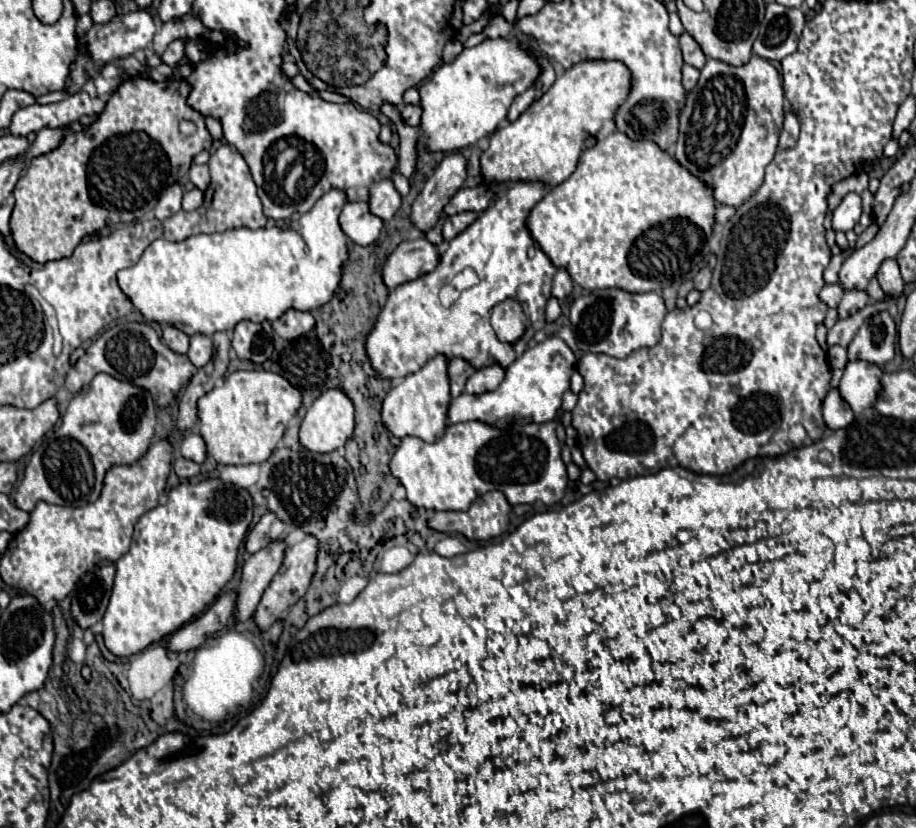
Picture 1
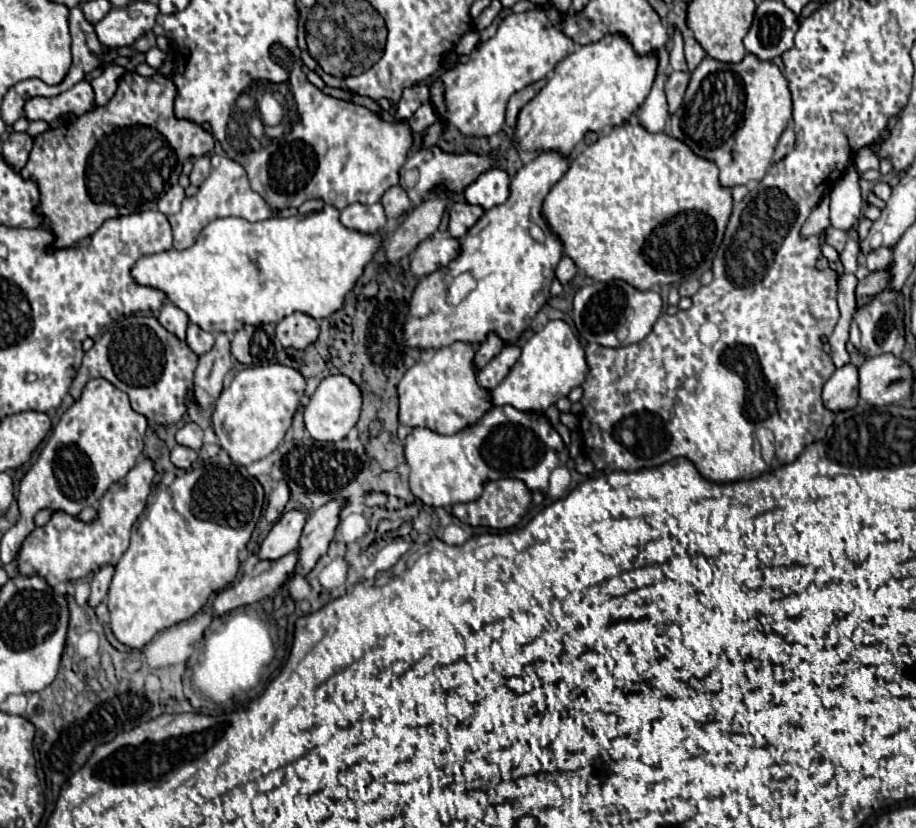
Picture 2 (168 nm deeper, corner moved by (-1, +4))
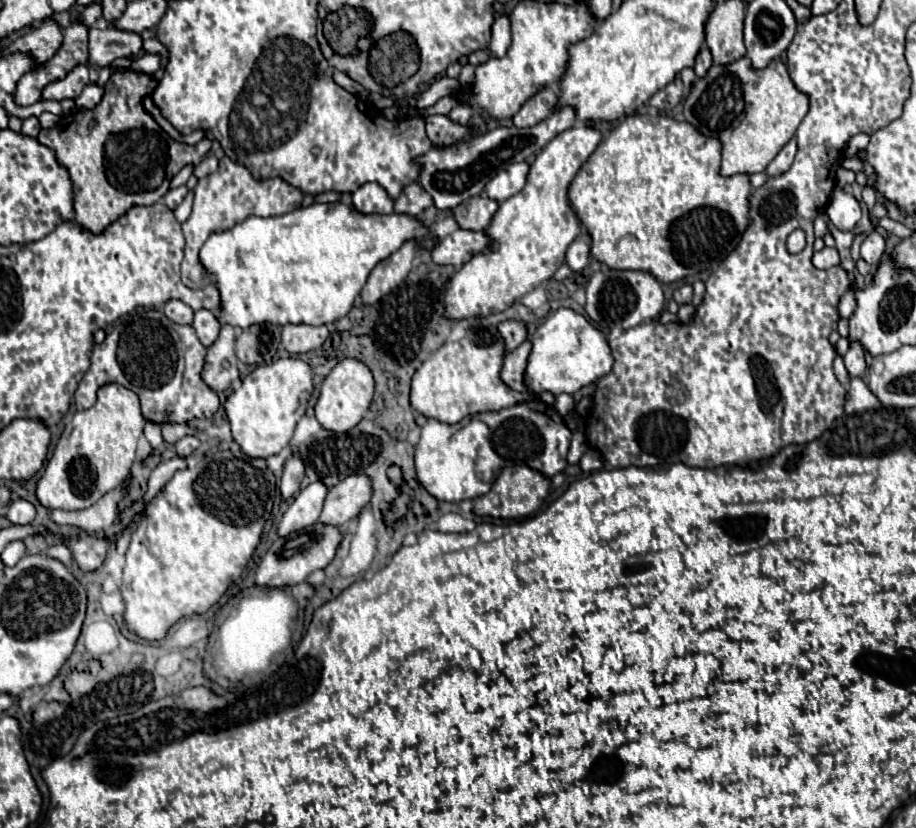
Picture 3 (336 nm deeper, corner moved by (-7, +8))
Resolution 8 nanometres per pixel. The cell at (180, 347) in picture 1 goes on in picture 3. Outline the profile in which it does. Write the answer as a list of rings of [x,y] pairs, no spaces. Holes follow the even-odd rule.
[[[168,300],[164,306],[164,314],[176,324],[192,324],[192,308],[180,300]]]

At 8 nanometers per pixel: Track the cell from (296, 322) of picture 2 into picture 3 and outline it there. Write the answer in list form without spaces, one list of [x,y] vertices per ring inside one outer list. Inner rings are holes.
[[[286,324],[282,330],[282,346],[290,354],[302,354],[314,348],[320,348],[328,338],[326,326],[308,326],[308,324]]]

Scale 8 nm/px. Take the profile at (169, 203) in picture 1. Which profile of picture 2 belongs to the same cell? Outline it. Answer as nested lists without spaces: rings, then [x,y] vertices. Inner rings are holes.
[[[174,184],[174,186],[162,196],[162,200],[158,202],[158,210],[160,210],[162,214],[166,214],[166,216],[176,214],[176,212],[180,212],[182,200],[184,200],[184,188],[182,188],[180,184]]]

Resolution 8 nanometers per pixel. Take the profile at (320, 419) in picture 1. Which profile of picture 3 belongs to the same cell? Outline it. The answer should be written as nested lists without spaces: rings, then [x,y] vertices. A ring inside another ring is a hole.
[[[344,358],[332,368],[332,372],[326,376],[322,384],[320,398],[314,406],[316,418],[326,430],[348,432],[366,416],[372,396],[374,396],[374,378],[372,378],[370,368],[356,358]]]

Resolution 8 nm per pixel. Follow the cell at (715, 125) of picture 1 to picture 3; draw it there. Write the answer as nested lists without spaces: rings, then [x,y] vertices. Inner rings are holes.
[[[746,56],[728,66],[712,66],[704,78],[694,82],[684,102],[684,120],[704,136],[716,136],[722,142],[722,176],[764,172],[794,136],[806,112],[808,94],[794,86],[784,62],[778,58],[764,70],[752,68]]]

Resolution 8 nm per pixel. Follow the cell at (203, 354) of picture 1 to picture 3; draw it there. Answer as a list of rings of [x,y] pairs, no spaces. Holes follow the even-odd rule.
[[[198,310],[198,312],[194,312],[192,326],[194,326],[200,342],[204,346],[210,346],[218,338],[218,332],[220,332],[222,324],[218,322],[218,318],[216,318],[214,312],[210,312],[210,310]]]

